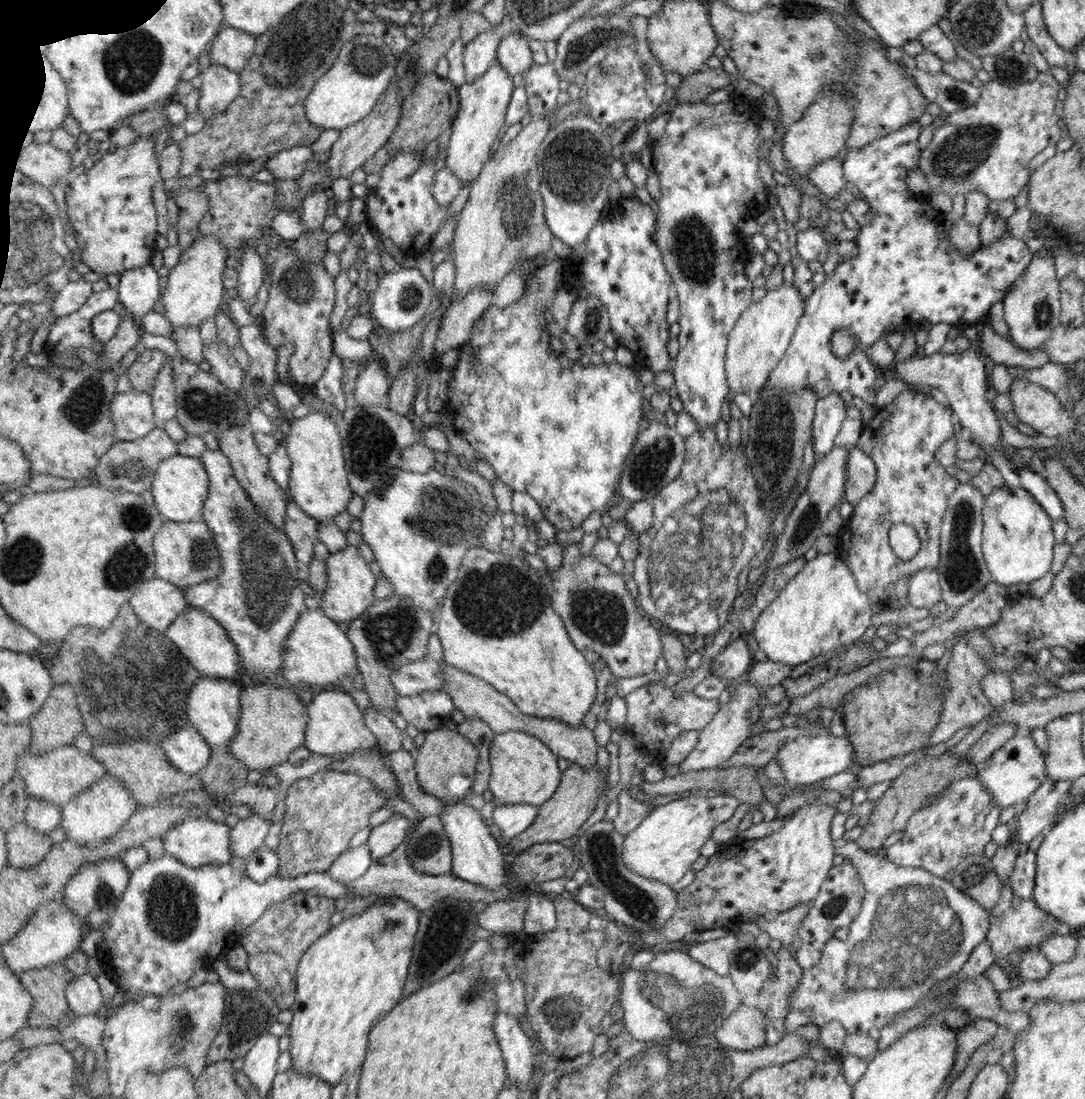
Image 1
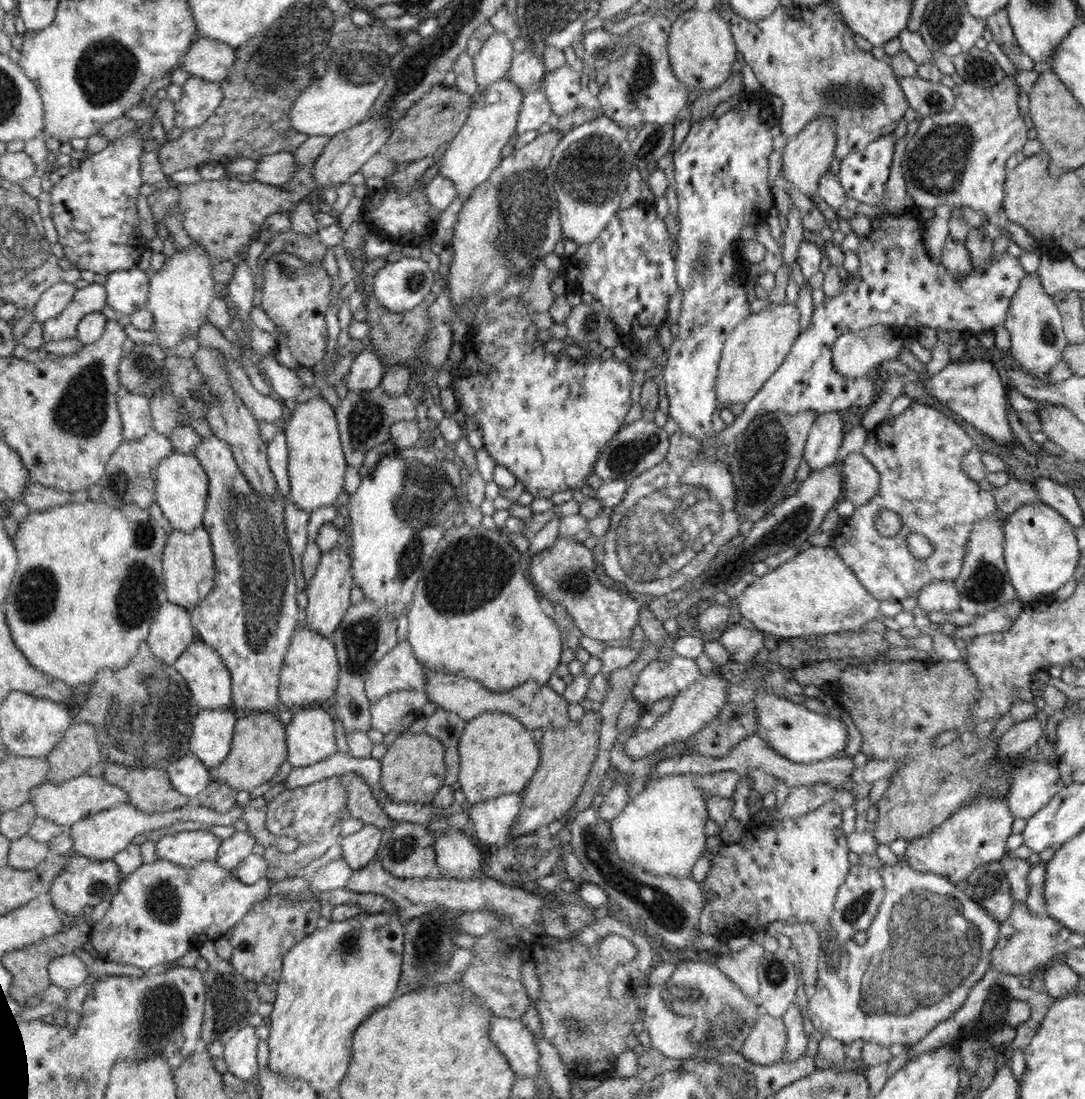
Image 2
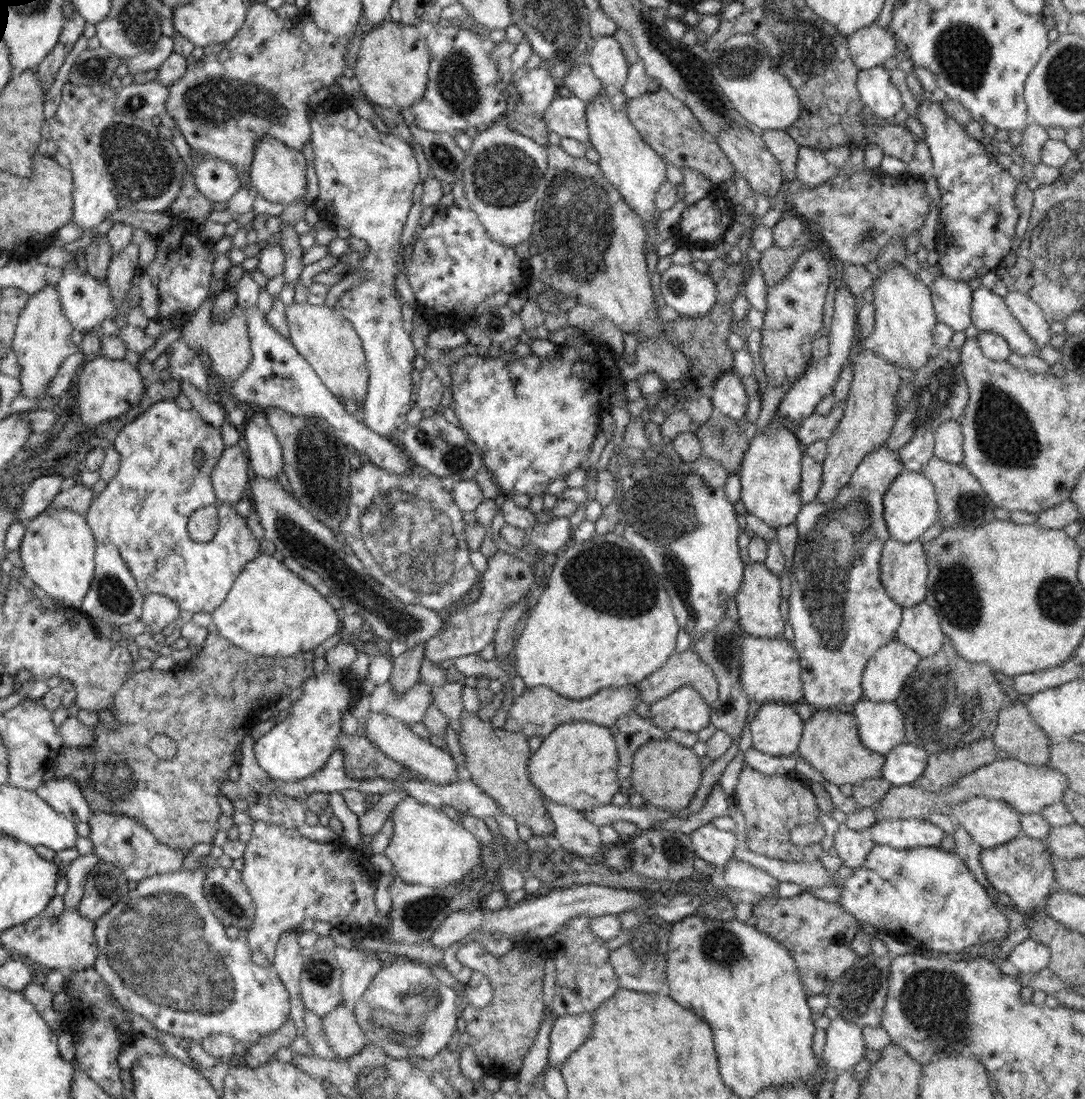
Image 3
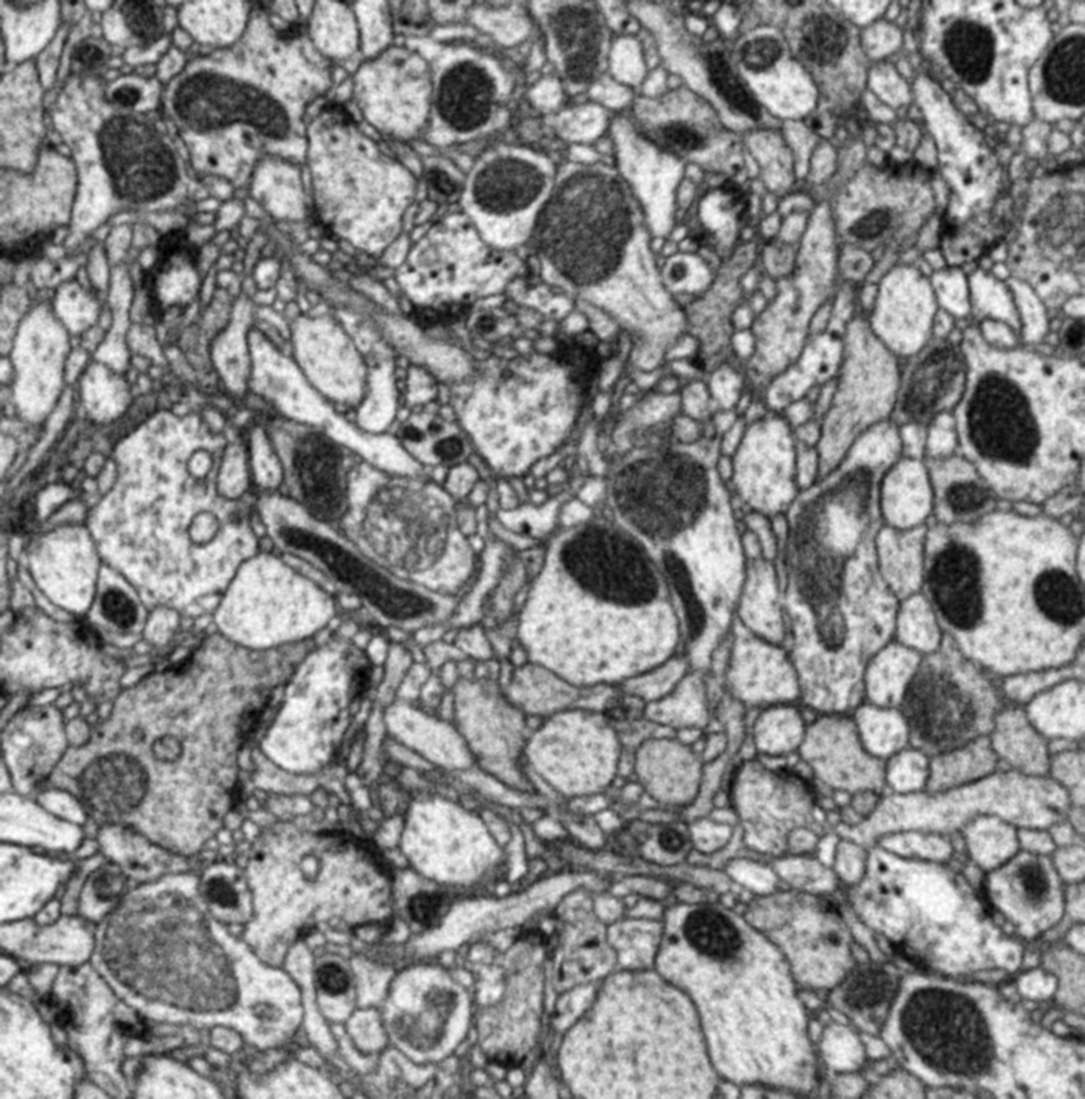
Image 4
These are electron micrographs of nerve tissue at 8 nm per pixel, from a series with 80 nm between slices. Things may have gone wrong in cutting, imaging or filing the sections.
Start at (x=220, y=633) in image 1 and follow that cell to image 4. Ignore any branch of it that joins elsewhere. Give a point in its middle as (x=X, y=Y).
(x=885, y=681)

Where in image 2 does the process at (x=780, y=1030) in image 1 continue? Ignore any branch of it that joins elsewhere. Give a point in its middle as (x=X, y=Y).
(x=795, y=1039)

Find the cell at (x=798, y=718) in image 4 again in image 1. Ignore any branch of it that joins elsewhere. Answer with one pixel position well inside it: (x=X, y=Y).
(x=334, y=727)

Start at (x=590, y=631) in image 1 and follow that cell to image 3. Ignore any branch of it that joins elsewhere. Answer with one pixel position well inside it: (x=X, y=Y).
(x=507, y=580)

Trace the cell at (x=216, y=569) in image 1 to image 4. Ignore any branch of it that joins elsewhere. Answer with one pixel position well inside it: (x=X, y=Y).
(x=901, y=554)

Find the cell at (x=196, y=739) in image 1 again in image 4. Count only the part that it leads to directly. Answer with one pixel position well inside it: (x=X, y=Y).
(x=908, y=771)

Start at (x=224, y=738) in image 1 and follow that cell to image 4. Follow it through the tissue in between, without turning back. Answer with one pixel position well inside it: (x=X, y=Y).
(x=883, y=733)

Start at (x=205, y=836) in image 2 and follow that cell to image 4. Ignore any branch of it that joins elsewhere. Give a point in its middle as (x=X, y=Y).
(x=909, y=845)

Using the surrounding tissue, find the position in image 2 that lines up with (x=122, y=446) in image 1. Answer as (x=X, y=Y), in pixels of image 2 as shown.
(x=128, y=449)

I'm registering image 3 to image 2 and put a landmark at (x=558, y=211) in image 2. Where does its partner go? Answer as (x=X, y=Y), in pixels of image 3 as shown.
(x=536, y=215)

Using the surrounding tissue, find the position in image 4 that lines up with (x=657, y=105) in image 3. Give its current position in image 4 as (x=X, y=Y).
(x=676, y=99)

